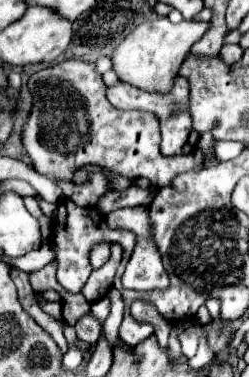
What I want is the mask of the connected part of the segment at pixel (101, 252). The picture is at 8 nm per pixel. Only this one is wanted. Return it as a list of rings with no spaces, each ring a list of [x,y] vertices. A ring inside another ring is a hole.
[[[97,243],[97,245],[91,247],[89,261],[91,261],[91,267],[93,269],[101,267],[109,259],[109,247],[111,247],[111,243]]]

